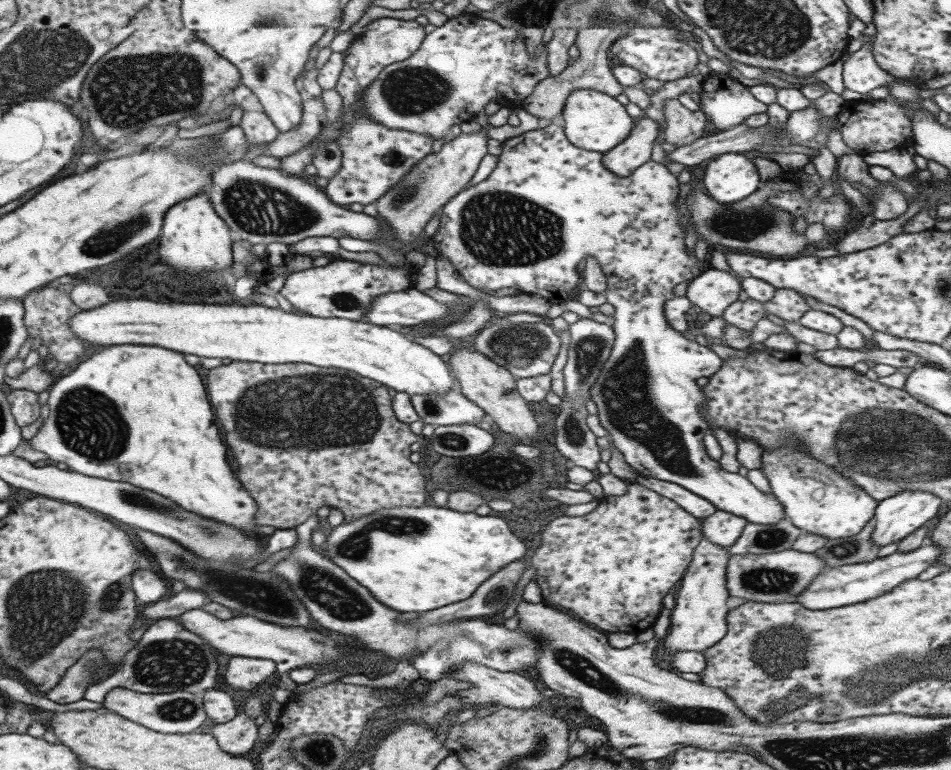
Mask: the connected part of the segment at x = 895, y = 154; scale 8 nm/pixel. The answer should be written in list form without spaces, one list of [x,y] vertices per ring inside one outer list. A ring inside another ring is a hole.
[[[911,145],[889,149],[881,152],[862,153],[864,163],[868,166],[883,166],[890,170],[897,178],[911,179],[911,173],[916,166],[912,161],[914,149]]]

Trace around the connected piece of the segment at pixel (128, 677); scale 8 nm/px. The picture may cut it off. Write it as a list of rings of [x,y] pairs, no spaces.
[[[174,618],[155,620],[146,628],[135,646],[122,656],[122,664],[119,663],[107,677],[90,684],[85,689],[83,698],[89,702],[101,703],[105,693],[115,687],[142,693],[187,691],[201,694],[215,684],[215,654],[219,652],[203,642],[201,637],[183,628]]]

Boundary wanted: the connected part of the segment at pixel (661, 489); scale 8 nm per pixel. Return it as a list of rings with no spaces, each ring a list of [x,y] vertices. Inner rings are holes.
[[[637,476],[632,482],[649,488],[653,492],[657,492],[660,496],[672,500],[678,504],[684,512],[699,520],[711,516],[716,508],[707,500],[689,493],[689,491],[672,484],[671,482],[664,482],[661,480],[651,479],[643,476]]]

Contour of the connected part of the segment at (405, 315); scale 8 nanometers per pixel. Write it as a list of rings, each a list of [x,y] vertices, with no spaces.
[[[414,288],[388,292],[373,297],[362,320],[375,326],[415,326],[445,318],[451,312],[445,304],[435,301]]]

